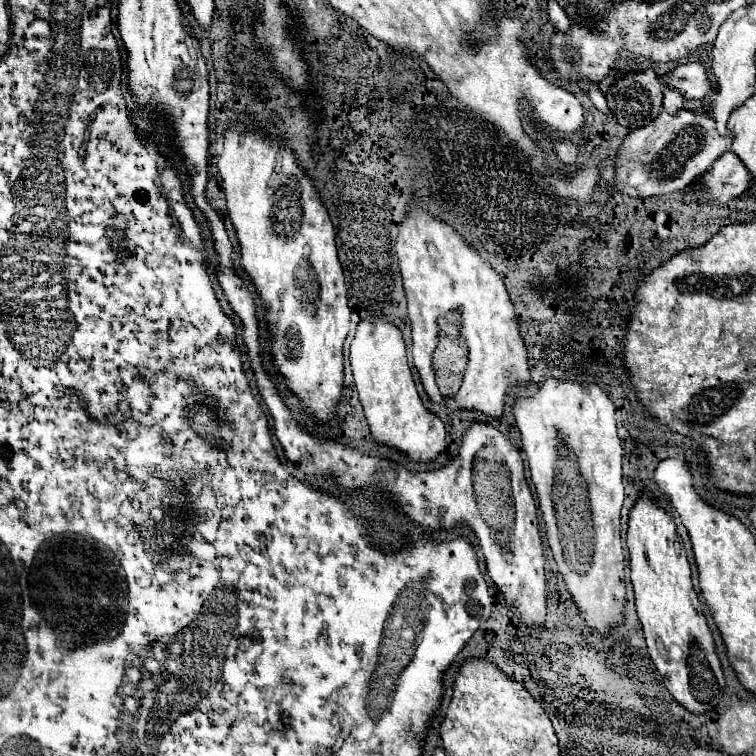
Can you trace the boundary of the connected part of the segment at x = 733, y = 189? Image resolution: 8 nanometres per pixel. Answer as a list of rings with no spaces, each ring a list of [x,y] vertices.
[[[725,152],[703,176],[701,182],[707,184],[707,192],[703,194],[705,200],[713,200],[725,204],[733,196],[747,192],[753,186],[753,176],[743,168],[743,162],[733,154]]]

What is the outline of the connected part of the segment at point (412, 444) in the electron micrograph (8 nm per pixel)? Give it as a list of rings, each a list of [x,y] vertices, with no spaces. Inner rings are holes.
[[[387,318],[361,320],[349,348],[349,362],[371,436],[377,442],[395,446],[409,454],[411,460],[423,462],[433,460],[441,450],[445,450],[445,424],[435,412],[425,408],[419,396],[407,362],[403,336],[395,324],[387,322]]]

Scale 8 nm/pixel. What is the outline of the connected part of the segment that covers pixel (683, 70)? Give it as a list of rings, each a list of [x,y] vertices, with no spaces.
[[[701,60],[679,64],[675,70],[667,74],[665,82],[675,86],[683,94],[683,98],[689,100],[701,100],[709,96],[713,90],[713,84],[709,80],[709,68]]]

